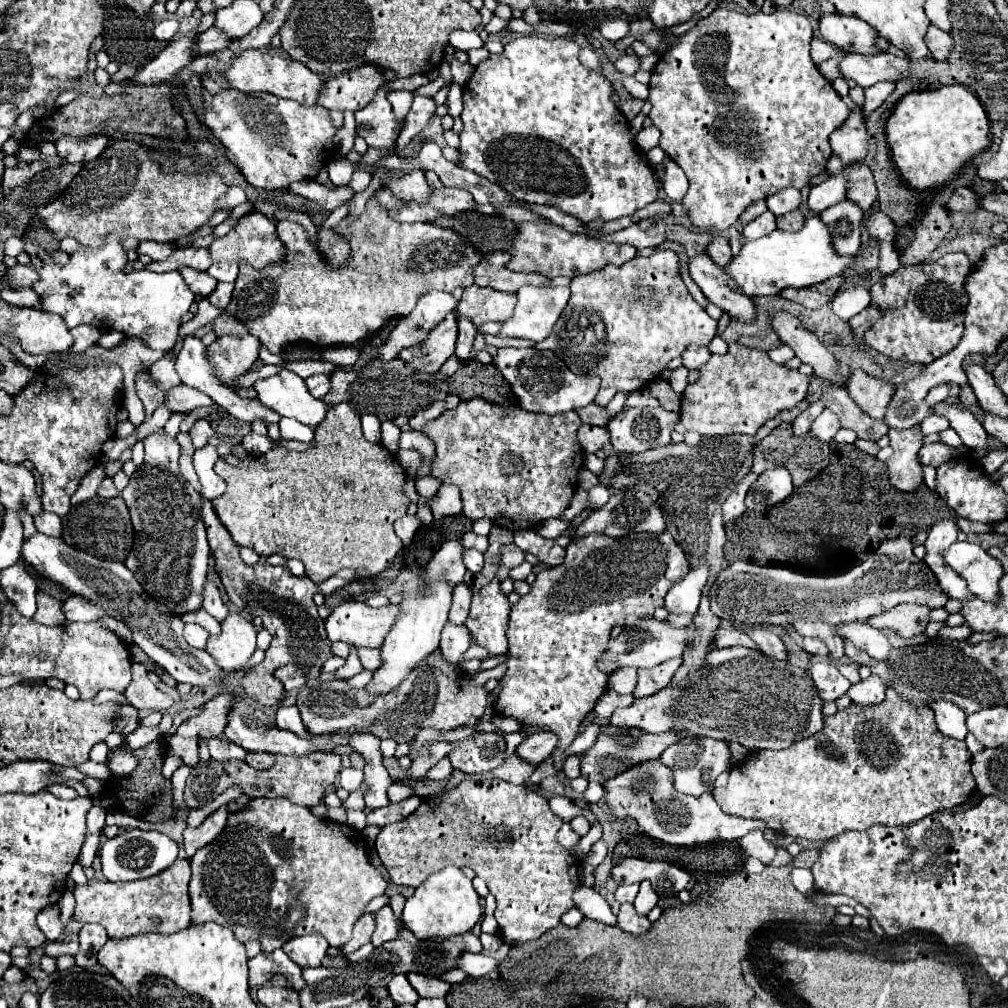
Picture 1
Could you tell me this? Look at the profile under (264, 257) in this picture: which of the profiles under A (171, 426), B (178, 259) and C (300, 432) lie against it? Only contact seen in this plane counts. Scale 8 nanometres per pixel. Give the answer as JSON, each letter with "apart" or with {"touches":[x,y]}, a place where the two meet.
{"A":"apart","B":{"touches":[210,254]},"C":"apart"}

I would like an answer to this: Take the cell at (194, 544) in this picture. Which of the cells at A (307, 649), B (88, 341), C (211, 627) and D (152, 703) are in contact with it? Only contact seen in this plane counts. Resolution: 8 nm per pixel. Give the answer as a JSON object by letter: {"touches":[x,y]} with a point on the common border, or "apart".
{"A":{"touches":[205,531]},"B":"apart","C":{"touches":[190,612]},"D":"apart"}

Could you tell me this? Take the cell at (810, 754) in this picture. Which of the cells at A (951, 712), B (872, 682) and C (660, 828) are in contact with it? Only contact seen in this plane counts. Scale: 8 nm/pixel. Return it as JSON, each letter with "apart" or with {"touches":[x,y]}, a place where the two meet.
{"A":{"touches":[938,727]},"B":{"touches":[871,704]},"C":{"touches":[731,814]}}

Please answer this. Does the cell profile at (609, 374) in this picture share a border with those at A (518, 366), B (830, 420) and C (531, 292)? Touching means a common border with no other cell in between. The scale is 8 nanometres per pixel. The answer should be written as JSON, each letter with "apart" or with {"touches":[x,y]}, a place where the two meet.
{"A":{"touches":[571,370]},"B":"apart","C":{"touches":[555,322]}}

